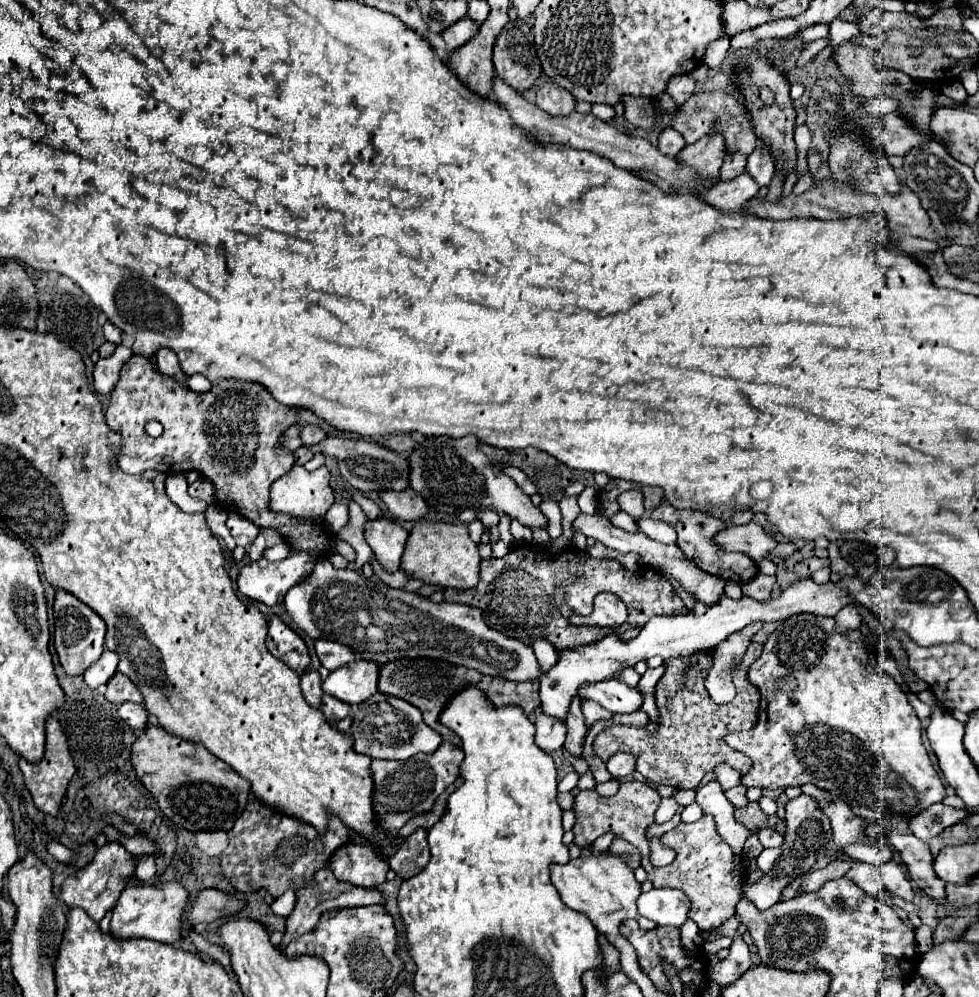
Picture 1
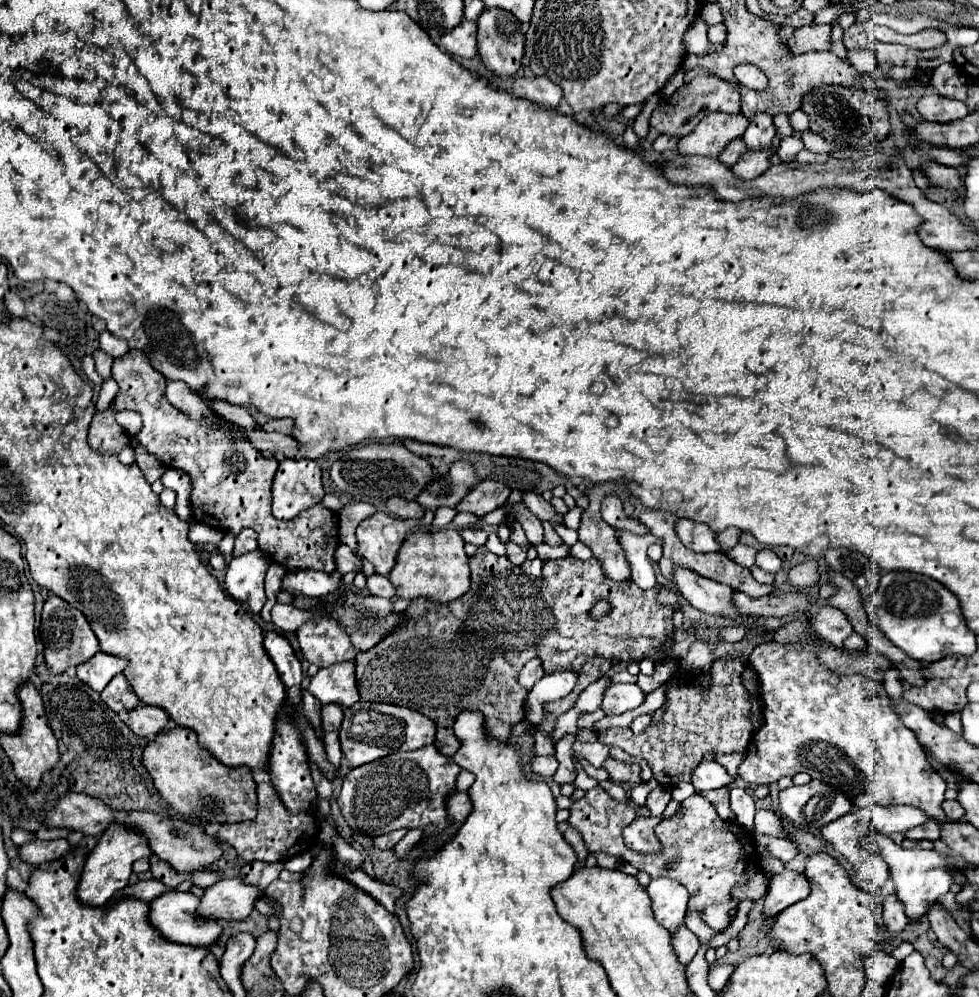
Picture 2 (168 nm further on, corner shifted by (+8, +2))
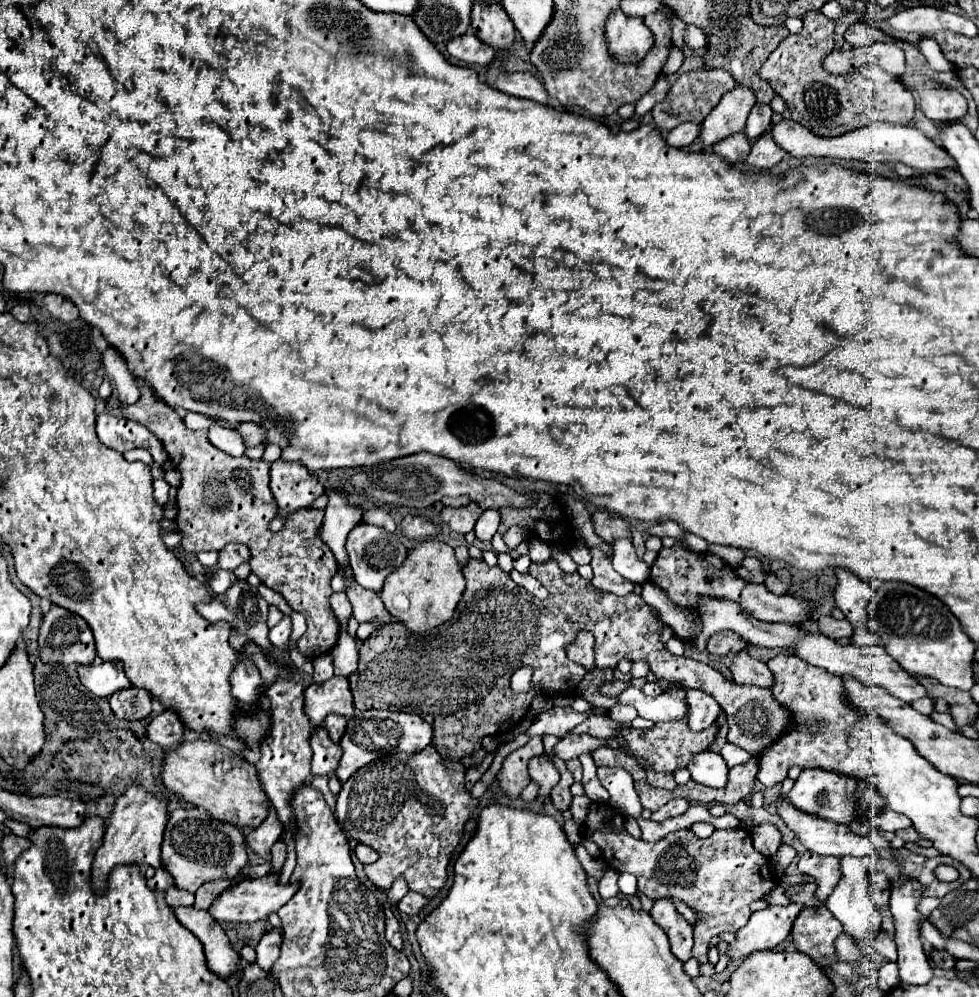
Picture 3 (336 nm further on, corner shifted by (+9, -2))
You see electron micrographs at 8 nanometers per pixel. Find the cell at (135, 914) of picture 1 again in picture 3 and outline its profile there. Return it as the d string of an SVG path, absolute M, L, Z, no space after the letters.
M178 906L176 918L202 942L208 968L214 974L230 976L236 972L240 956L232 950L228 936L224 934L222 926L208 914L208 910L198 910L194 906Z

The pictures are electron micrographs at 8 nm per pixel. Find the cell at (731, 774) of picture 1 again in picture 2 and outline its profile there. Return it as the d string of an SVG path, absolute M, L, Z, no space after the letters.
M741 752L741 754L721 754L721 756L715 756L715 760L717 760L721 766L725 766L727 772L729 772L733 778L737 778L737 770L739 770L739 764L743 762L743 758L745 758L745 752Z

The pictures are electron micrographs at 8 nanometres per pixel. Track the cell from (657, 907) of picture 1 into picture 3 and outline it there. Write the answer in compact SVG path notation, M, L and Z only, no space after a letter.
M658 898L652 906L652 918L658 926L664 928L664 932L670 938L672 954L686 962L690 958L692 950L692 926L676 912L676 906L670 898Z

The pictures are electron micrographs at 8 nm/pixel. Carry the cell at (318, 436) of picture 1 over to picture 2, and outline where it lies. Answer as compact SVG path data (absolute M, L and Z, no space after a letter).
M277 418L277 420L269 420L265 430L273 430L273 432L281 432L281 434L291 434L293 432L293 420L291 418Z

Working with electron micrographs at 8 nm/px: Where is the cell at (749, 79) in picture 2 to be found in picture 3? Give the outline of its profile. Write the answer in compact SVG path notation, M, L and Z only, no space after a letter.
M808 12L804 16L802 32L790 34L780 42L758 70L758 76L770 82L770 86L786 100L796 122L824 138L842 136L844 132L864 128L872 122L910 124L914 118L914 98L898 78L886 74L878 66L864 66L864 70L858 70L850 78L832 76L822 68L822 58L833 50L834 22L820 12Z

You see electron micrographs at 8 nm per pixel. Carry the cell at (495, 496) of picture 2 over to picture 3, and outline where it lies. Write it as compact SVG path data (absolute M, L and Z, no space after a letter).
M470 502L468 506L460 506L460 508L444 508L442 522L446 522L454 532L466 534L474 528L474 524L482 516L482 512L484 510L476 502Z

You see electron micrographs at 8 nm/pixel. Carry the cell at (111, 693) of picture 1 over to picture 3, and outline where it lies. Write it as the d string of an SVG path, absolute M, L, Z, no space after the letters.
M124 688L108 696L110 708L118 718L124 720L144 720L150 716L150 694L140 688Z

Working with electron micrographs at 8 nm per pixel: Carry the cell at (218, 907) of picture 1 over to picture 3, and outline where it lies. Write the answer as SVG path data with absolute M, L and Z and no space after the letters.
M270 874L264 878L256 878L256 880L244 880L236 886L222 890L222 894L218 894L216 900L212 902L212 906L208 908L208 912L218 922L256 922L256 920L268 918L268 914L272 914L272 912L278 912L294 896L296 888L298 888L296 884L280 886L278 874Z

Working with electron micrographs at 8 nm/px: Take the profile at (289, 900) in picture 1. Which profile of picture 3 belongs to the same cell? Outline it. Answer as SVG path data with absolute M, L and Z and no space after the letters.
M272 928L268 932L262 934L260 942L256 944L256 964L262 966L262 970L270 970L272 964L276 962L278 958L278 950L280 950L280 942L282 942L282 934L280 934L280 928Z

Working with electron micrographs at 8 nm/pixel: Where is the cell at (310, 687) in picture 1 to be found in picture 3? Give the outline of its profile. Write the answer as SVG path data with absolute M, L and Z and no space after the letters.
M316 726L310 736L310 746L312 746L312 774L314 776L328 776L338 768L340 760L340 746L334 744L328 738L328 732L324 726Z

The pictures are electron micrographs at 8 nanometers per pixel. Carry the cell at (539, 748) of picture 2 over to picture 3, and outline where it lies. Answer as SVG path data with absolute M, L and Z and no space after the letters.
M536 756L536 758L532 758L530 760L530 764L528 764L528 772L530 772L530 778L534 780L534 782L538 782L540 784L540 800L544 800L548 794L550 794L550 790L552 790L552 786L558 782L558 770L554 768L554 764L546 758L546 756Z

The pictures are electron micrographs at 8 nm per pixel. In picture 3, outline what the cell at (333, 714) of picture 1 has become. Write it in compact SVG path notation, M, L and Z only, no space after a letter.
M328 714L324 720L324 728L328 730L328 736L332 738L332 742L340 742L342 734L344 734L344 726L346 726L346 718L340 718L336 714Z

